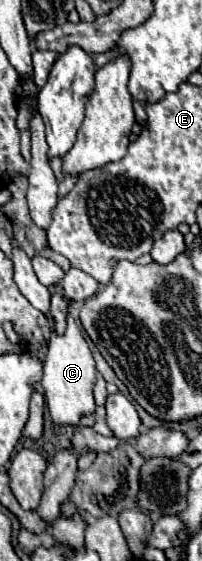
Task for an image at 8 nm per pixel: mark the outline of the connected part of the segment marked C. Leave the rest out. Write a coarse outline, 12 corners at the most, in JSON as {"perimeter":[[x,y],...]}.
{"perimeter":[[72,314],[52,334],[44,398],[58,424],[94,412],[96,366]]}

